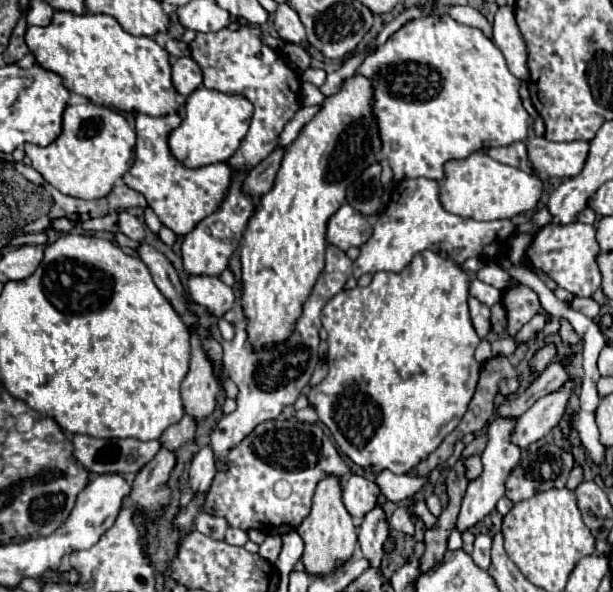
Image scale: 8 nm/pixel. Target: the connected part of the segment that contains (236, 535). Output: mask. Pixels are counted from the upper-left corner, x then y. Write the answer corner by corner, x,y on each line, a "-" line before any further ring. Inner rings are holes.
228,528
225,541
233,546
245,546
249,540
247,532
243,530
235,530
235,528

